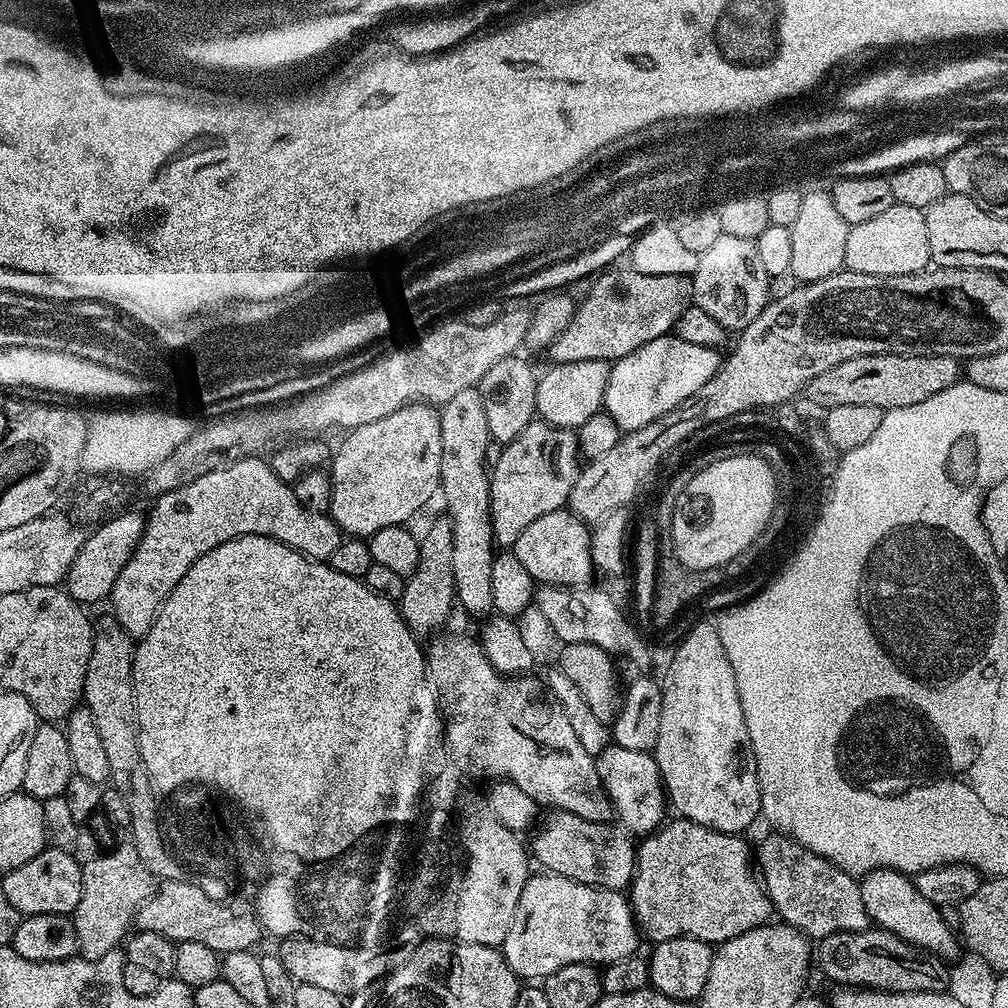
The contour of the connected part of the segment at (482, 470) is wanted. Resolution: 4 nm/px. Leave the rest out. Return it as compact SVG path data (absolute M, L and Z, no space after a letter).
M479 387L467 388L450 402L446 402L439 409L440 433L442 434L442 474L440 475L440 492L444 496L446 515L452 522L454 534L454 586L459 607L464 607L472 616L487 617L493 611L492 591L490 587L490 573L494 567L497 549L492 538L492 519L490 518L490 468L484 463L486 458L486 444L490 437L486 426L486 406L480 396Z

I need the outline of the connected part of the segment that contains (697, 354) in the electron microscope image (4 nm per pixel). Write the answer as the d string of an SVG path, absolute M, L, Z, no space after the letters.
M675 334L654 338L612 364L603 411L614 418L621 433L638 430L674 410L690 394L698 394L714 378L721 363L721 353L710 346L682 342Z

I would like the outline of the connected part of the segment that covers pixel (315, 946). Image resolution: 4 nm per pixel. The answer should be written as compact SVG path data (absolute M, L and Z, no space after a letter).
M408 928L395 942L391 952L360 952L346 950L342 946L326 946L302 936L290 936L279 941L278 955L282 966L292 975L297 984L313 984L326 990L334 990L334 994L348 998L352 993L360 992L371 984L384 979L393 972L419 946L416 932Z

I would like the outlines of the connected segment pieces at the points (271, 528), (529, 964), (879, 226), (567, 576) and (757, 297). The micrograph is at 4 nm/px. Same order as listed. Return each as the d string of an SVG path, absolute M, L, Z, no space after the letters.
M245 458L231 461L227 466L210 470L206 474L202 474L198 478L194 478L190 482L178 486L174 490L163 492L160 496L155 497L155 499L151 501L152 509L147 509L142 538L138 542L138 546L134 550L130 562L126 562L126 566L122 566L122 574L118 574L118 582L114 582L114 590L110 597L110 605L112 604L112 608L110 608L111 615L116 617L116 621L122 626L122 630L126 630L128 636L139 638L151 632L152 621L156 619L156 615L160 612L161 604L163 604L164 599L172 593L174 586L178 586L178 582L182 582L186 570L190 570L194 566L194 562L198 562L198 558L202 558L202 554L206 554L210 550L222 546L222 542L230 542L239 536L269 536L278 542L282 542L286 546L290 546L294 550L298 550L304 556L321 562L327 562L330 558L330 554L334 554L334 550L338 550L338 546L342 539L342 533L340 527L332 520L331 515L322 512L311 512L302 507L298 502L293 485L282 482L282 478L278 478L278 474L274 474L271 463L269 463L267 459L260 459L264 458Z
M543 870L529 875L526 886L522 886L522 898L518 898L518 910L514 910L514 923L510 934L506 934L502 945L504 960L521 981L536 982L547 978L562 966L590 964L603 966L618 962L618 958L637 955L636 948L642 941L642 933L636 927L636 916L632 913L629 897L615 888L595 888L582 882L574 882L565 876Z
M893 202L882 214L851 225L846 238L844 268L858 274L901 276L925 271L929 267L930 237L926 234L925 209Z
M559 508L530 522L530 526L526 526L522 534L518 534L518 542L512 544L510 551L541 585L574 588L587 585L592 580L592 574L594 575L591 540L589 525L571 510Z
M724 233L699 257L699 264L692 273L693 305L717 319L729 332L743 331L760 316L770 299L770 277L759 260L755 243Z

